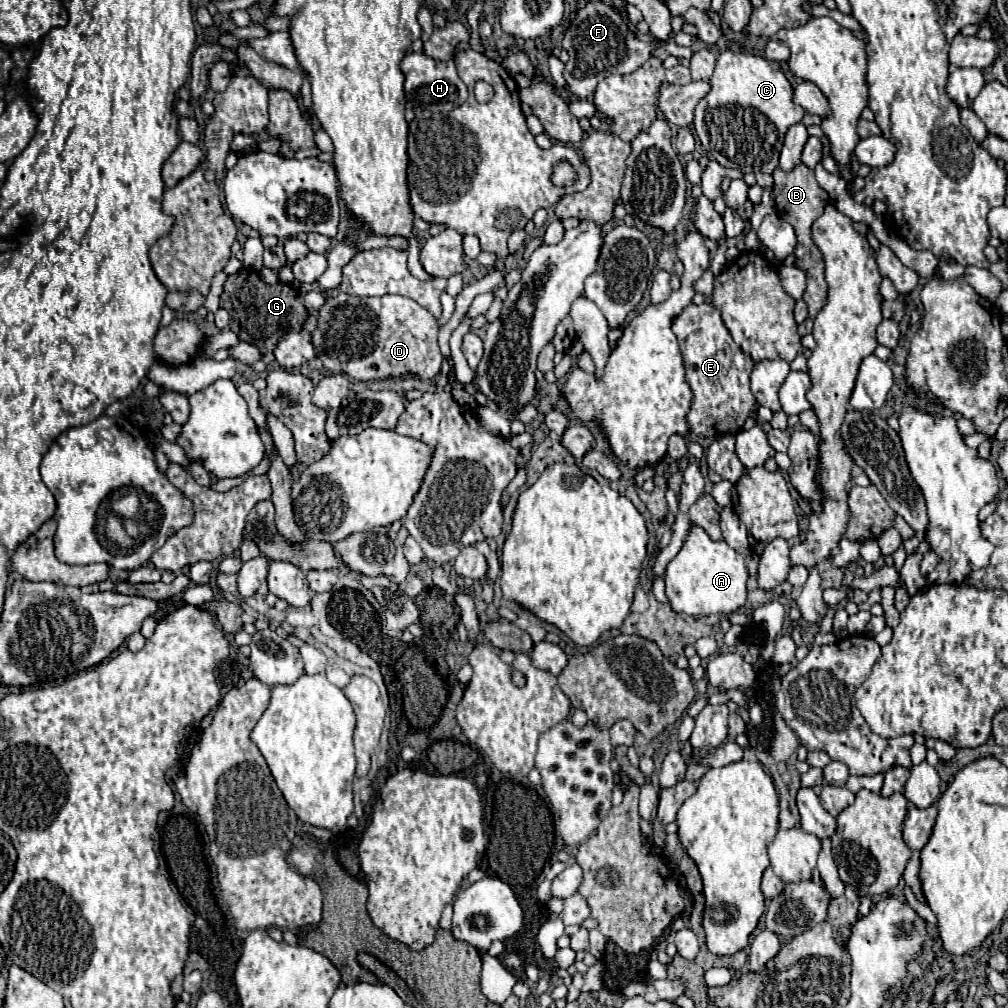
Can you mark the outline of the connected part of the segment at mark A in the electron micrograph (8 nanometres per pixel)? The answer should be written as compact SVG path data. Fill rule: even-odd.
M692 527L680 553L666 567L666 597L676 613L690 617L730 615L746 603L748 569L742 555L726 543L714 543L704 529Z

